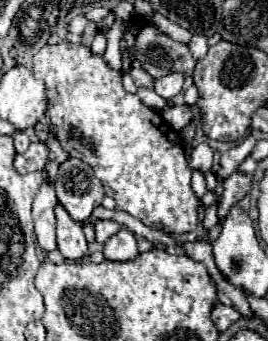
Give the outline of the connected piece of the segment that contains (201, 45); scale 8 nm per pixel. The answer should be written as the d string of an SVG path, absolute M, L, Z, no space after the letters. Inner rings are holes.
M193 35L191 43L189 43L189 51L193 53L193 57L195 59L201 59L203 55L207 55L207 49L209 49L207 39L203 35Z

